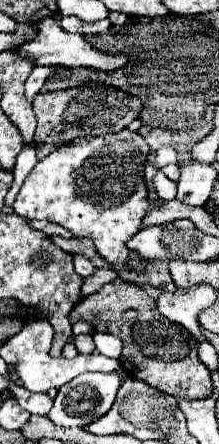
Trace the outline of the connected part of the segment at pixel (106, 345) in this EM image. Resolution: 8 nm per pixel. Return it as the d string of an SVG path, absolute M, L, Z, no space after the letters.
M97 333L97 335L93 335L93 339L95 339L95 345L97 345L99 353L103 353L105 357L111 357L111 359L119 359L119 355L121 355L121 341L117 337Z

